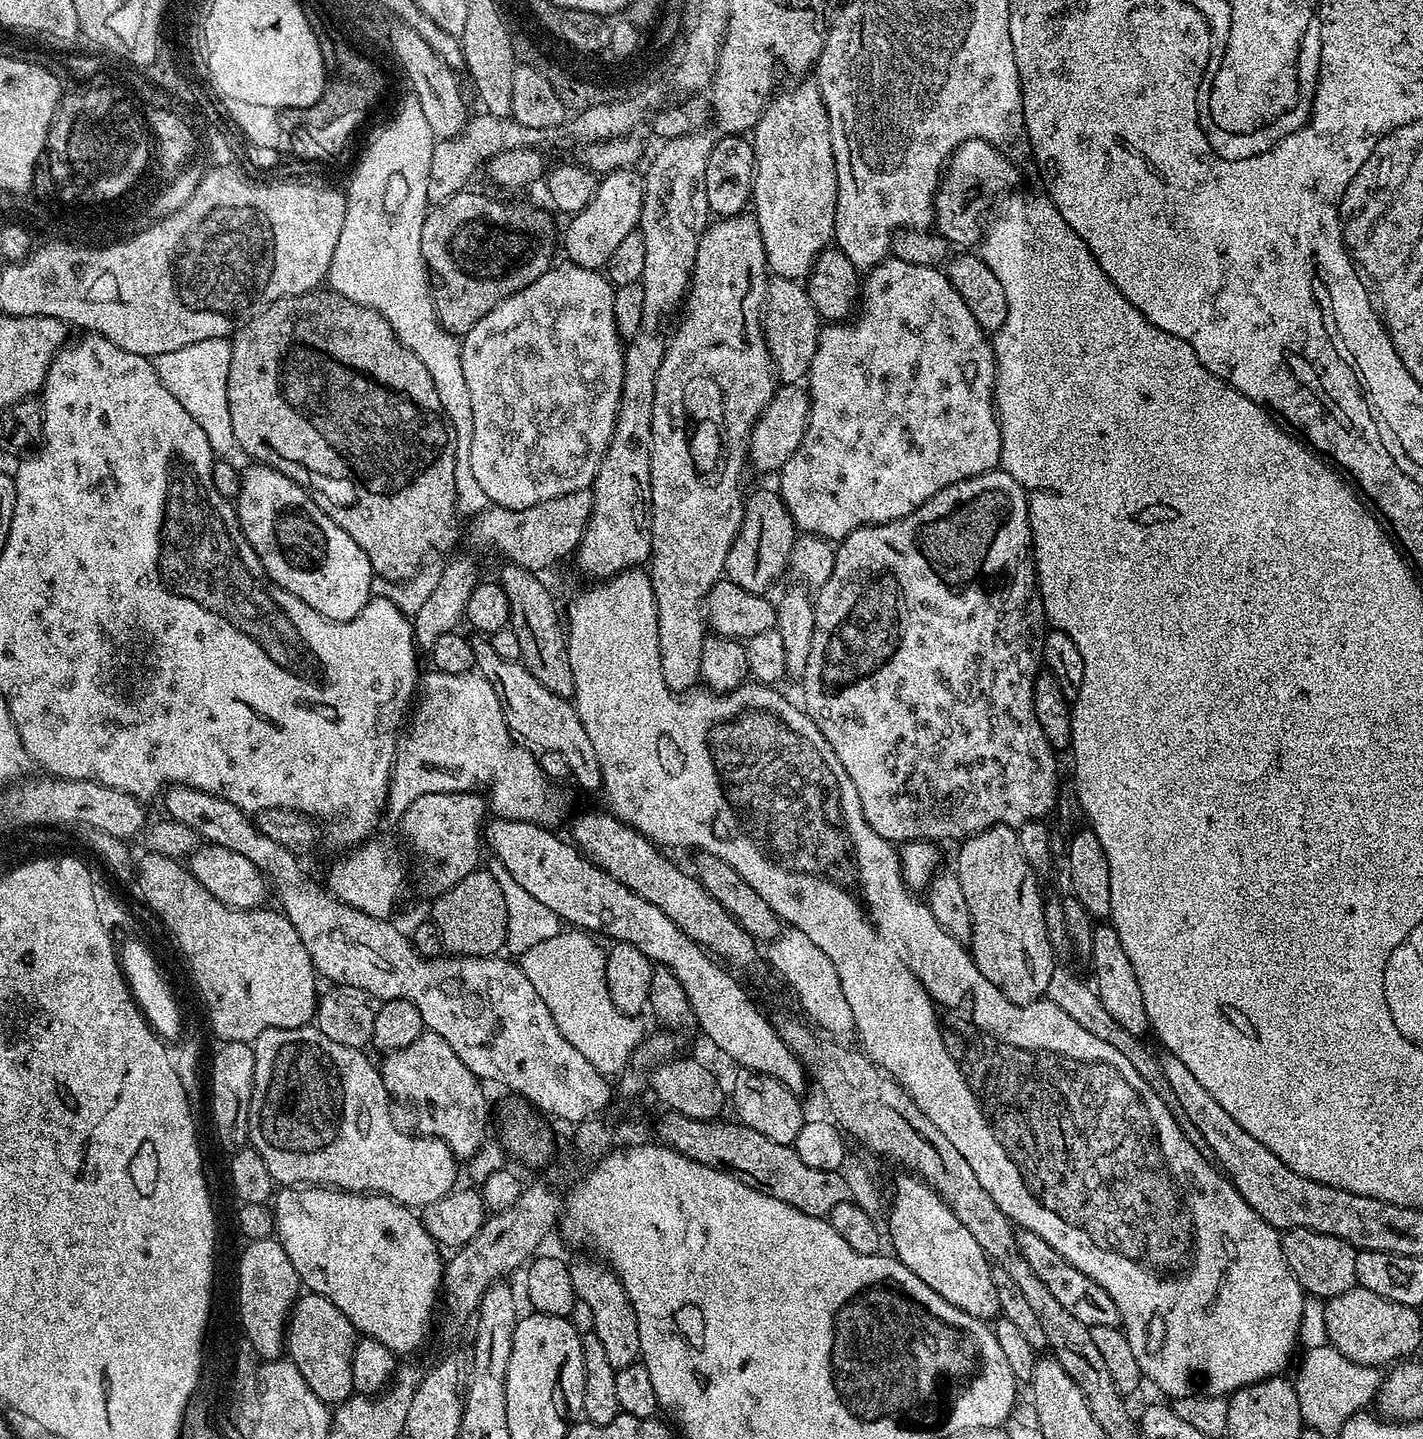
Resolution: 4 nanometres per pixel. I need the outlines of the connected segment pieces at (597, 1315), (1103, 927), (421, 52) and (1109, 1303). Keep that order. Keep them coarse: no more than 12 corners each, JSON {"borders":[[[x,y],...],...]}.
{"borders":[[[570,1264],[610,1366],[641,1359],[634,1306],[609,1265]],[[1110,922],[1093,927],[1090,963],[1102,1006],[1147,1037],[1142,986]],[[402,23],[388,32],[436,140],[470,111],[457,73]],[[1017,1231],[1034,1274],[1089,1326],[1121,1323],[1114,1298],[1038,1234]]]}

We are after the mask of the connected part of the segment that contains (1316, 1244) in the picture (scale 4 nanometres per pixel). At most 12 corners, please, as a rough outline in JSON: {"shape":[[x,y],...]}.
{"shape":[[1309,1228],[1281,1235],[1282,1254],[1309,1297],[1357,1286],[1356,1254]]}

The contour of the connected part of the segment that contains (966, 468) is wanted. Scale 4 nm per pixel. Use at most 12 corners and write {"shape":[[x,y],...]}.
{"shape":[[940,268],[829,323],[778,473],[839,542],[993,471],[996,355]]}

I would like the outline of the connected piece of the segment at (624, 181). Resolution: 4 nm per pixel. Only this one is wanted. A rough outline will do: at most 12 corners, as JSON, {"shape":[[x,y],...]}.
{"shape":[[609,172],[562,232],[567,259],[603,269],[637,231],[644,177]]}

